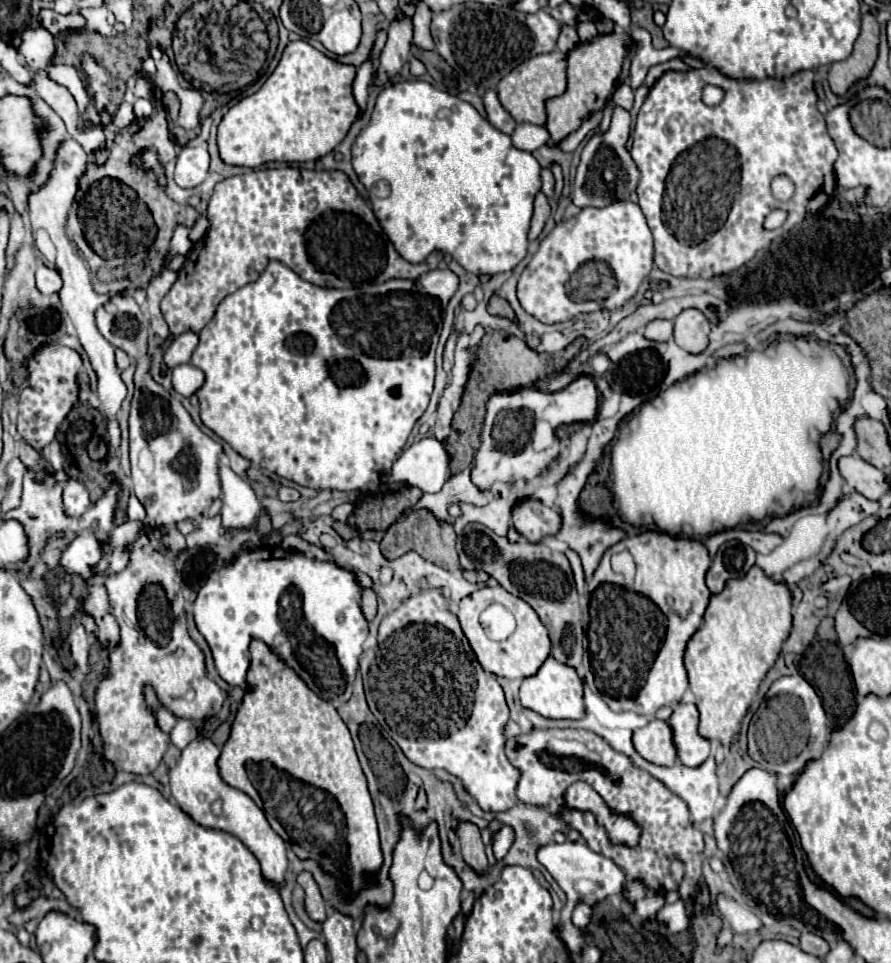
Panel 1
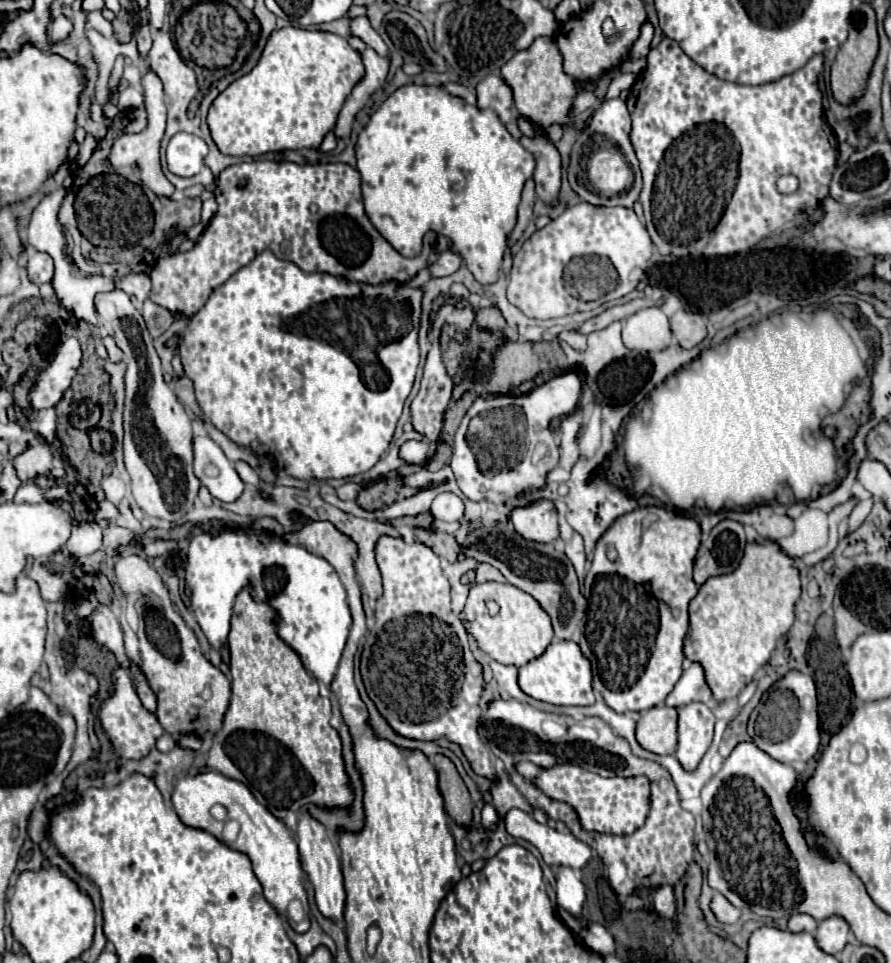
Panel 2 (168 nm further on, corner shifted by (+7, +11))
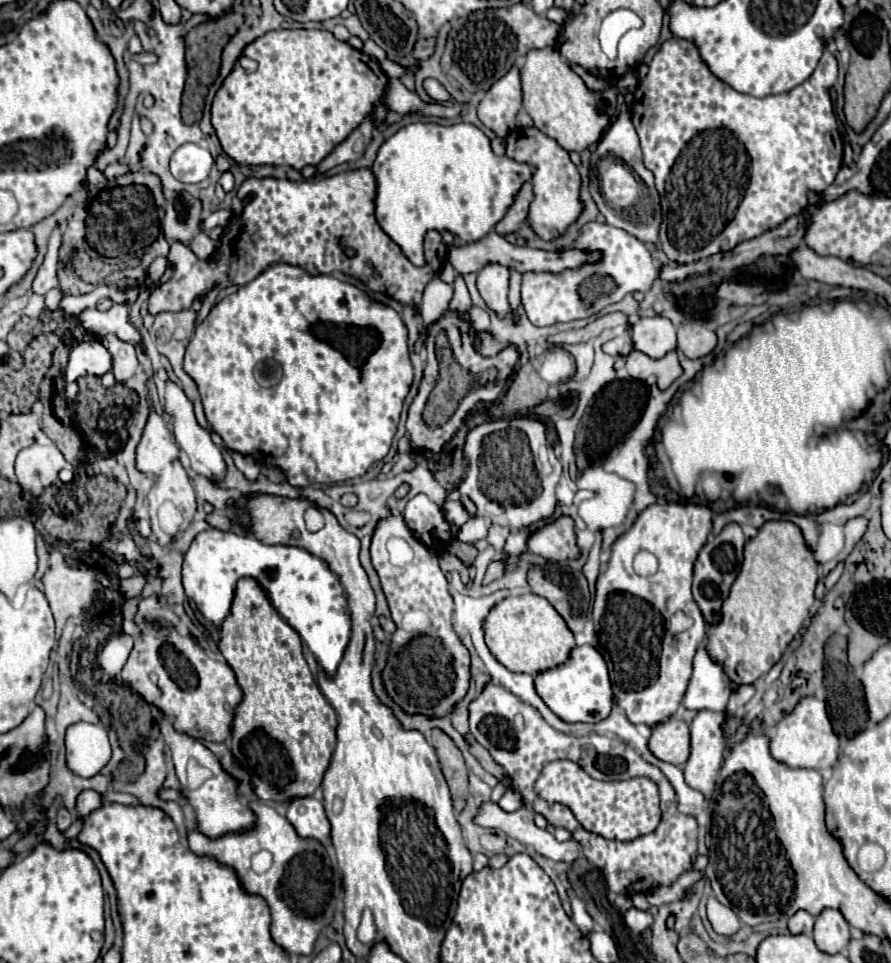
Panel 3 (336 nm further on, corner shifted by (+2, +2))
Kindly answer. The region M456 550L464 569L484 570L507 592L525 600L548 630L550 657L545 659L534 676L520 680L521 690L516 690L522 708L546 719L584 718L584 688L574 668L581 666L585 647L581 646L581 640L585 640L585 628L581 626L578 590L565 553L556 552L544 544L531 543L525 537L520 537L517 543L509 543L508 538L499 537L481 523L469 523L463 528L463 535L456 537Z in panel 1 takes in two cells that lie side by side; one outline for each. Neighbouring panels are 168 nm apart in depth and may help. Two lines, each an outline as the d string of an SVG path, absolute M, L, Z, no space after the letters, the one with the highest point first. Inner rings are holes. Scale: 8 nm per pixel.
M469 523L463 535L456 537L456 550L461 566L466 570L484 570L495 578L507 592L525 600L547 628L551 639L550 657L570 668L579 668L583 658L581 640L585 640L585 628L581 626L581 610L577 602L574 574L565 553L556 552L544 544L531 543L520 537L517 543L499 537L481 523Z
M547 657L534 676L520 680L521 690L516 690L522 708L536 712L546 719L580 720L584 718L584 694L582 680L574 668Z

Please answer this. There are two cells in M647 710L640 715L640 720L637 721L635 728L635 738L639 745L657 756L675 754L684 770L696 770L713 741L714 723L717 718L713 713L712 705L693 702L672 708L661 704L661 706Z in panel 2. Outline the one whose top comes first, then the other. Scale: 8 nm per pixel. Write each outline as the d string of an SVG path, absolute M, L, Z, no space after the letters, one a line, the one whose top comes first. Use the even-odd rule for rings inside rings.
M693 702L677 707L676 759L684 770L694 771L709 751L716 716L709 704Z
M666 704L647 709L635 728L635 738L640 746L657 756L675 754L677 749L677 708Z

